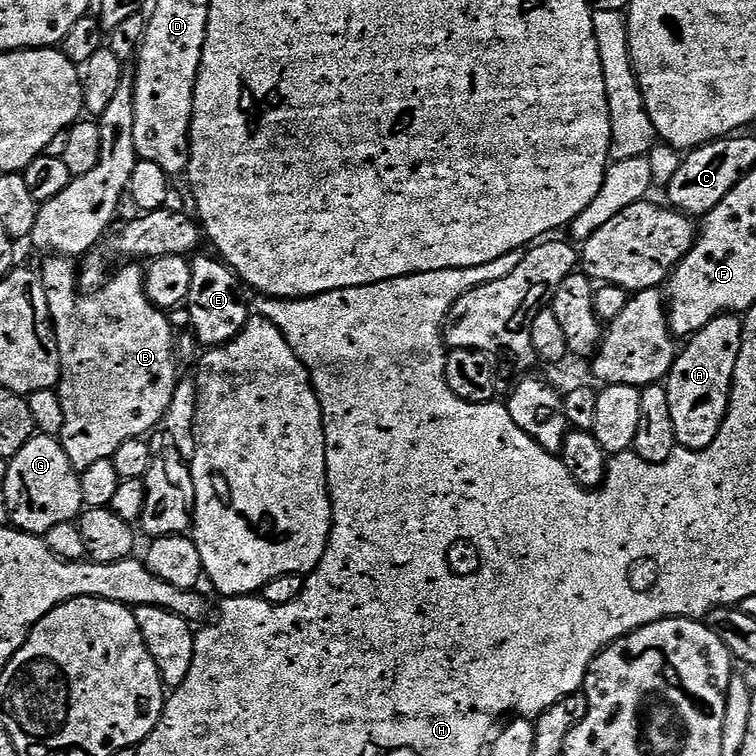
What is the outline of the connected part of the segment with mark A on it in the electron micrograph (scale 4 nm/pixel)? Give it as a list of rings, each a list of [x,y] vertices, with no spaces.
[[[736,314],[716,316],[683,345],[666,377],[670,398],[670,418],[674,418],[676,443],[681,448],[700,452],[718,438],[718,430],[728,412],[732,395],[732,379],[736,373],[738,354],[742,346],[744,325]]]

